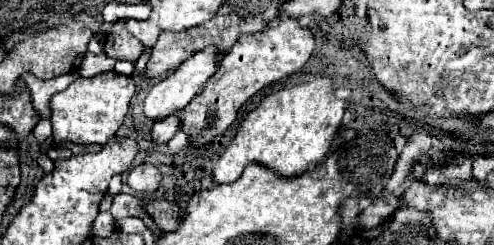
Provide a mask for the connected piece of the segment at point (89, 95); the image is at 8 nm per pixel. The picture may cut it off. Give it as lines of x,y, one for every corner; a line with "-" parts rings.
116,72
76,78
64,92
54,94
50,100
54,138
58,142
72,140
76,144
106,144
106,140
122,126
134,92
136,86
132,76
122,76

